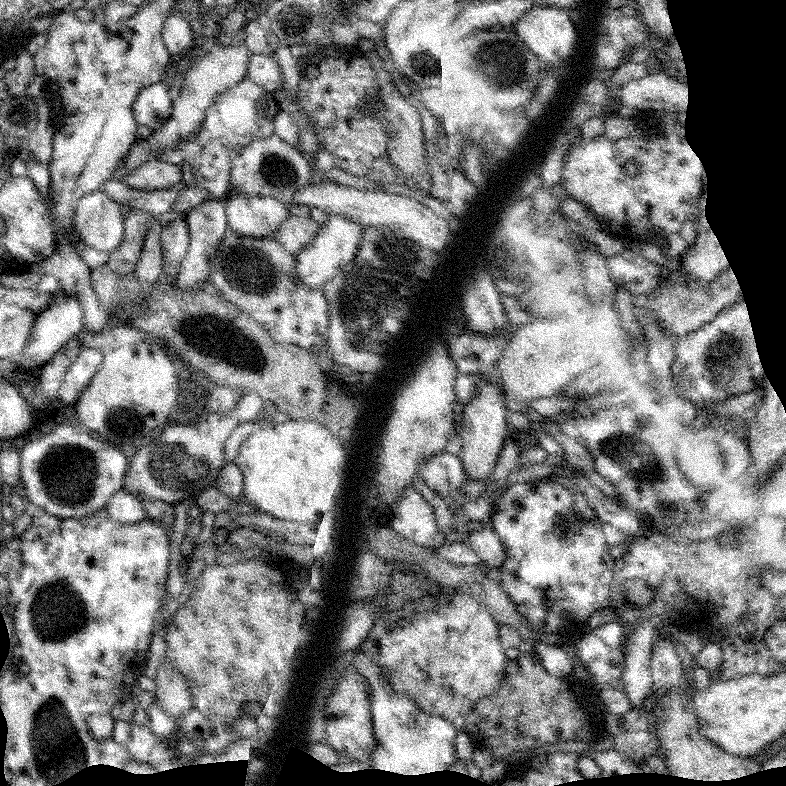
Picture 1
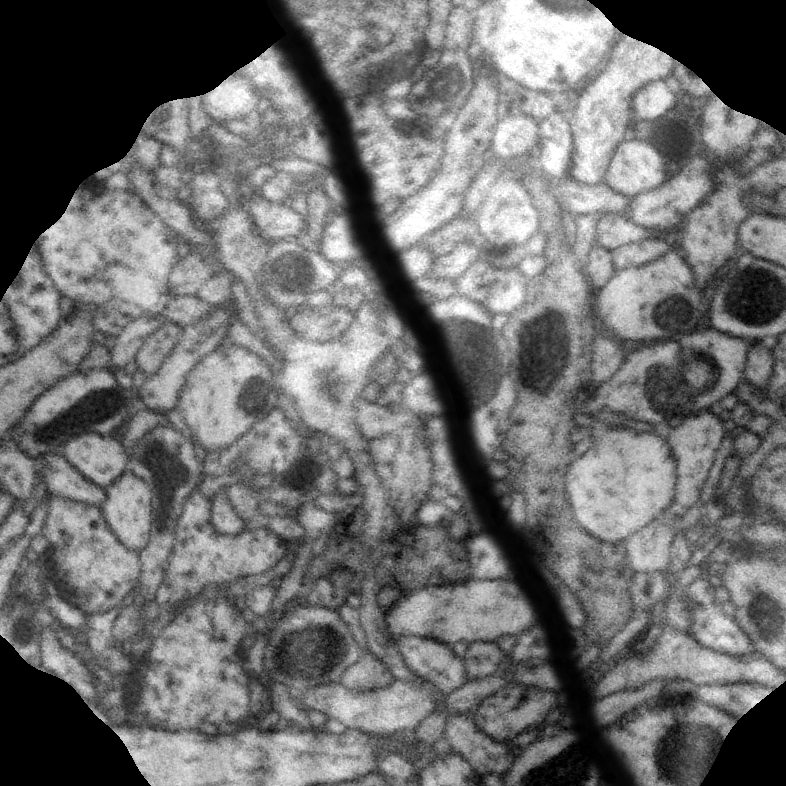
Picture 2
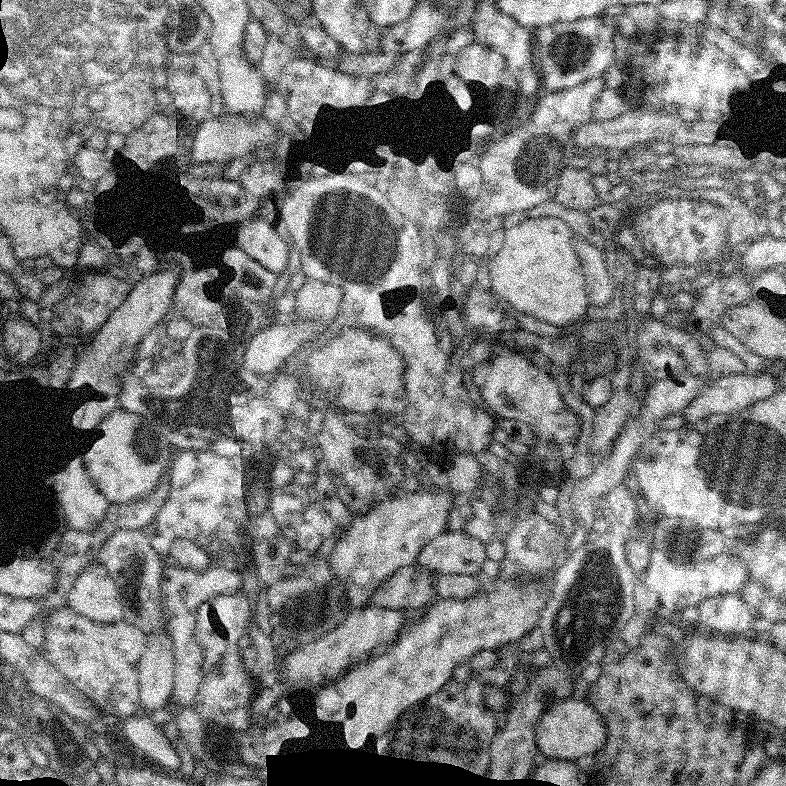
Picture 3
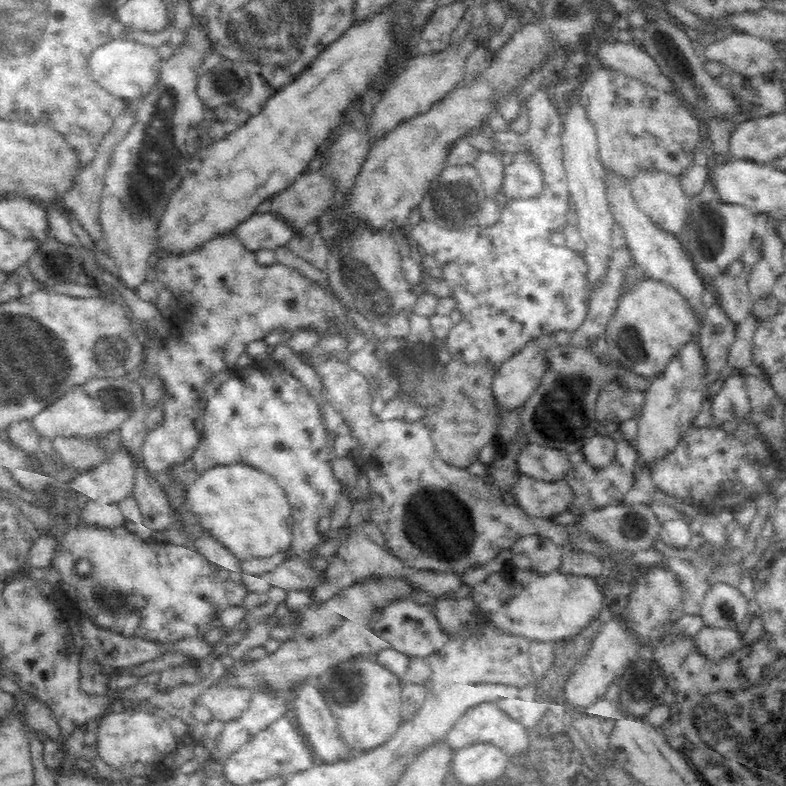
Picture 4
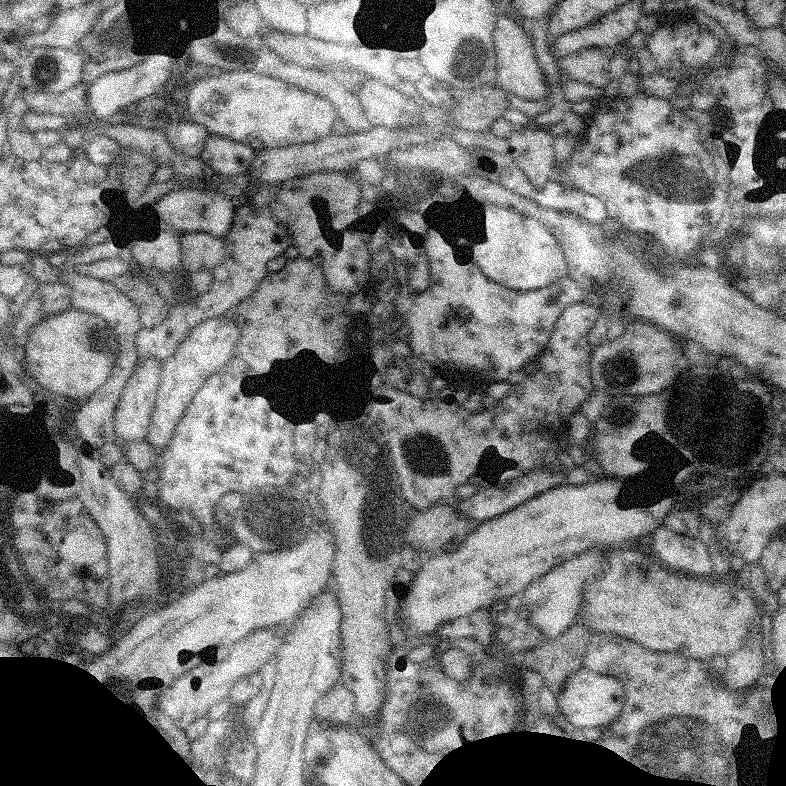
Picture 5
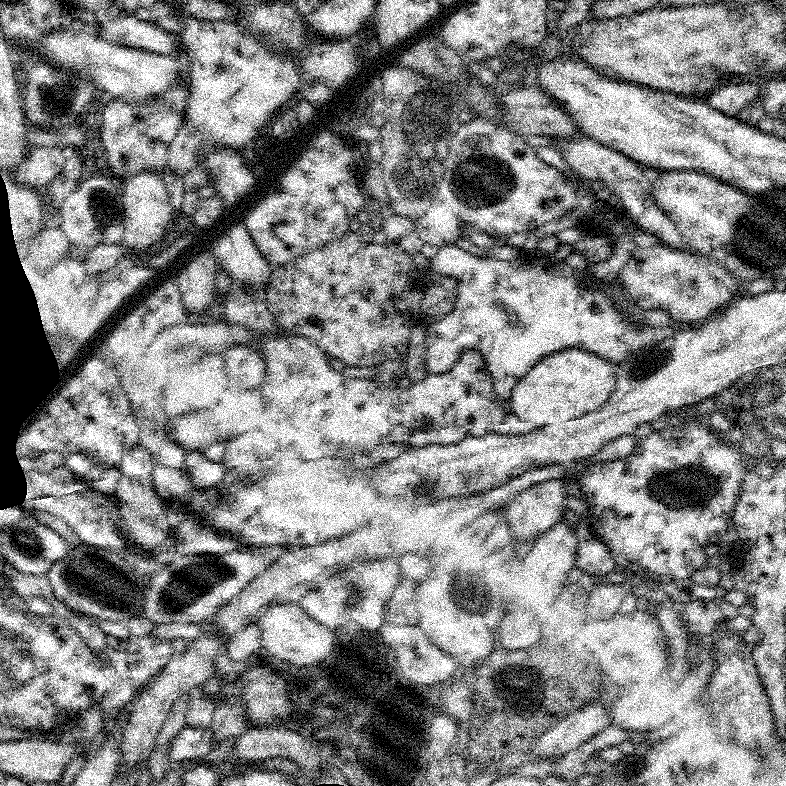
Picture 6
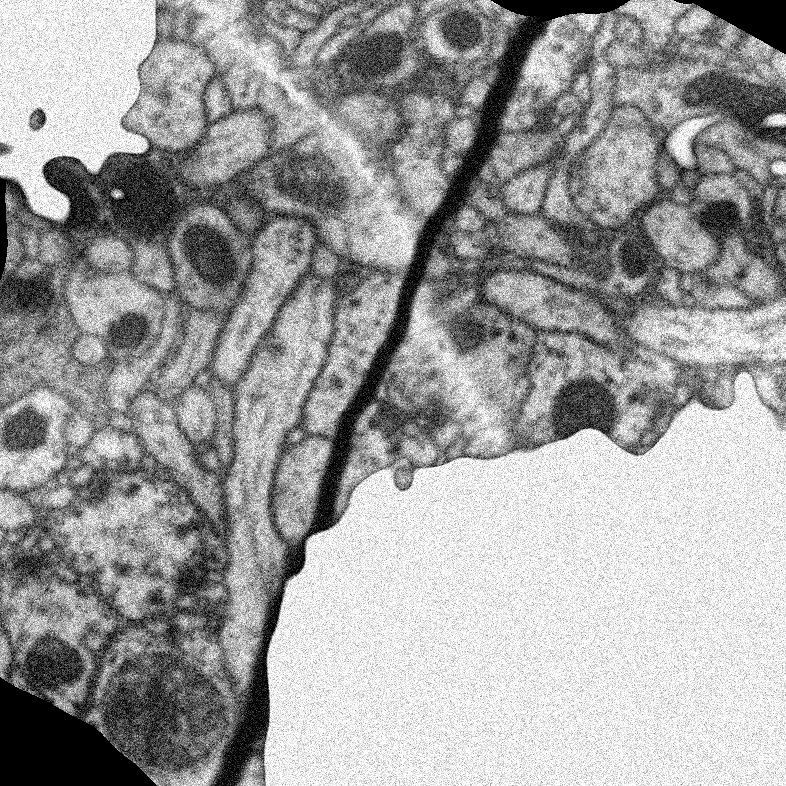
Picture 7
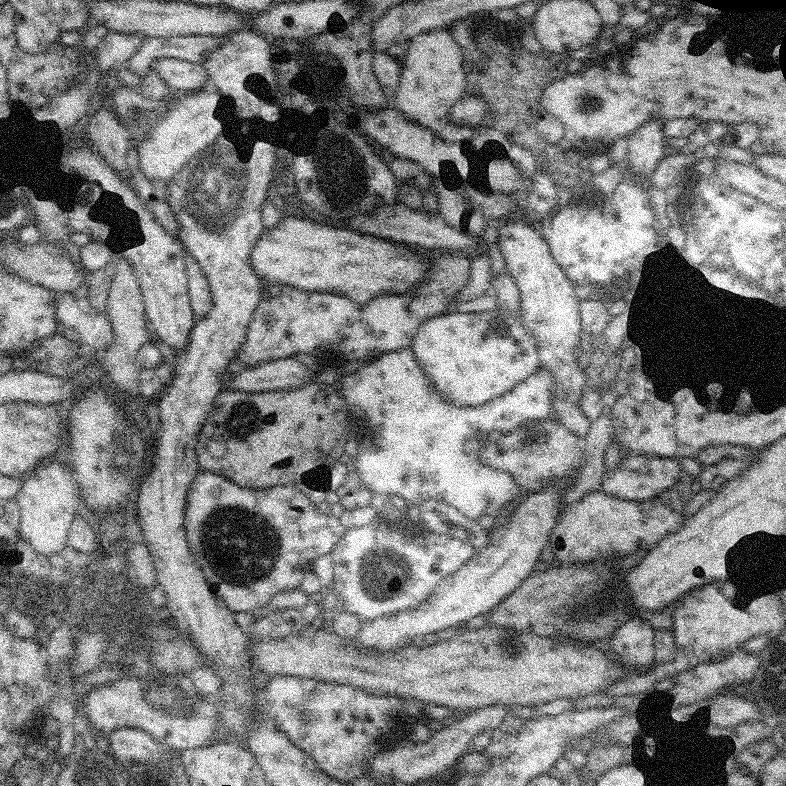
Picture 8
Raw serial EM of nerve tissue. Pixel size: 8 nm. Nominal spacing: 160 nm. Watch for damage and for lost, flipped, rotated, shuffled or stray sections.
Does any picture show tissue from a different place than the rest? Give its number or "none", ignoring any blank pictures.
none

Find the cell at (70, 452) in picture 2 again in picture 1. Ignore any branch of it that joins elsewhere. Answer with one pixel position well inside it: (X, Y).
(549, 34)

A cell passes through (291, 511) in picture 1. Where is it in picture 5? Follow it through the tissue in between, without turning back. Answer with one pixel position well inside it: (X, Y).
(514, 250)

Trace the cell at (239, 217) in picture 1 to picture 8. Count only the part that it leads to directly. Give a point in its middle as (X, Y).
(95, 331)

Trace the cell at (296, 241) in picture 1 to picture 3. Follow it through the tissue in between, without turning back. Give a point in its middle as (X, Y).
(315, 300)

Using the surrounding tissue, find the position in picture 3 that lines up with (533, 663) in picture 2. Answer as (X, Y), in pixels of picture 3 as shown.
(515, 518)

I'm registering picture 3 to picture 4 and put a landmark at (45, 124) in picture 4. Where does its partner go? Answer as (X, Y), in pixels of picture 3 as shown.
(676, 691)

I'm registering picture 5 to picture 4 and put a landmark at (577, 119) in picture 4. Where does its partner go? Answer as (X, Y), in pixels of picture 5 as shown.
(131, 579)

